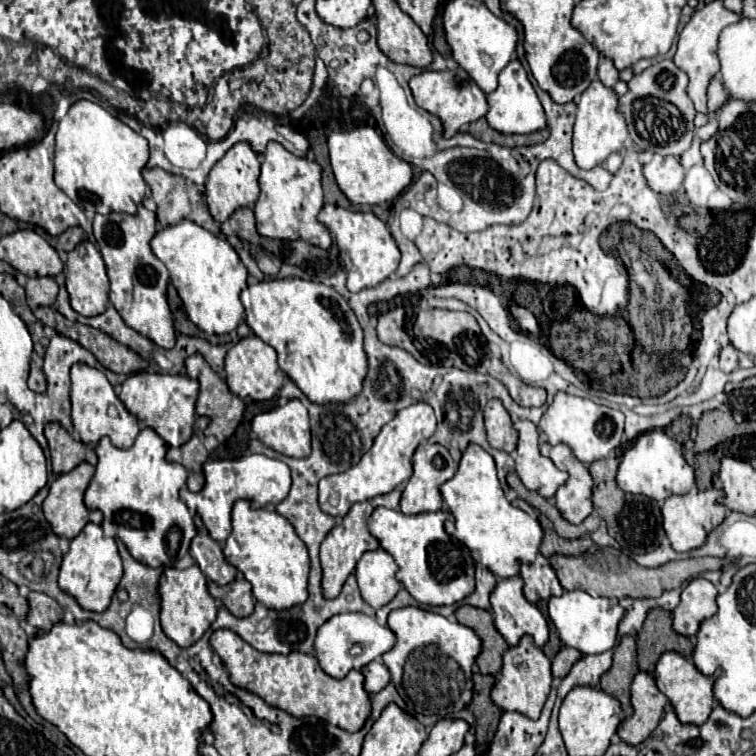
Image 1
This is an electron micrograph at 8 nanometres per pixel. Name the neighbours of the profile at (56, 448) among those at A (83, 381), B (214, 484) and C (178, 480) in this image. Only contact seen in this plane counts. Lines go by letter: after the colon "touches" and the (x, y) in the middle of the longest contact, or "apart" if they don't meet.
A: touches (82, 441)
B: apart
C: touches (97, 456)

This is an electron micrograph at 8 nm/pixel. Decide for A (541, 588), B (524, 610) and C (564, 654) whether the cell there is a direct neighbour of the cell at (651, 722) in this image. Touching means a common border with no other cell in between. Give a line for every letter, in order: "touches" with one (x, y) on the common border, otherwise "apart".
A: apart
B: apart
C: apart

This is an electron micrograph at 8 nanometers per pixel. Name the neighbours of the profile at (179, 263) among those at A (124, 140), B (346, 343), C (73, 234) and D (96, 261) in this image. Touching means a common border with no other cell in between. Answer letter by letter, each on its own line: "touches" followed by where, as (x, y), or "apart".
A: apart
B: touches (242, 303)
C: apart
D: apart

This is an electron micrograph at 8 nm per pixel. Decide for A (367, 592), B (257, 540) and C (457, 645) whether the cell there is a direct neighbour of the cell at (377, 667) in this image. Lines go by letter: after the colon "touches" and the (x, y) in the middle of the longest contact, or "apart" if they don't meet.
A: apart
B: apart
C: touches (387, 668)

